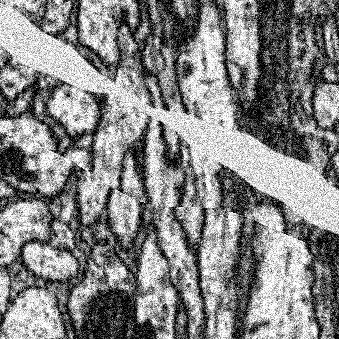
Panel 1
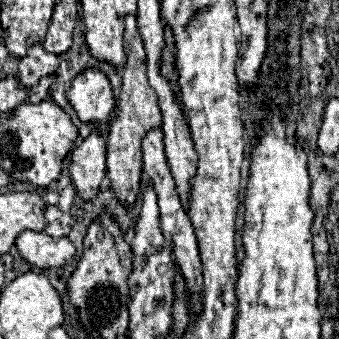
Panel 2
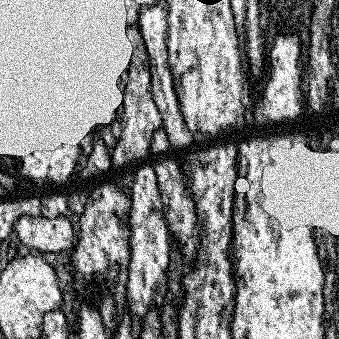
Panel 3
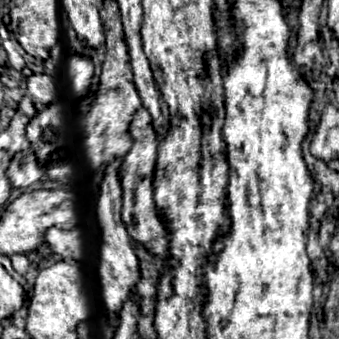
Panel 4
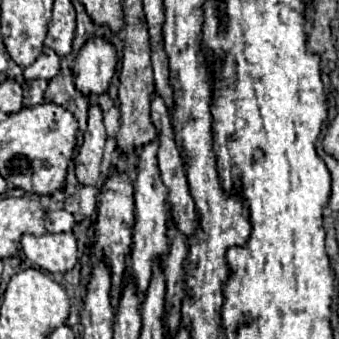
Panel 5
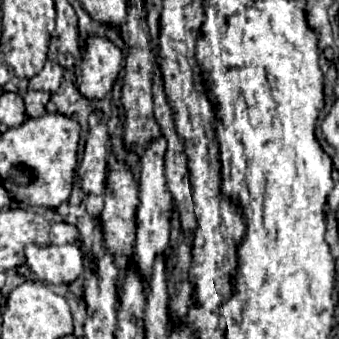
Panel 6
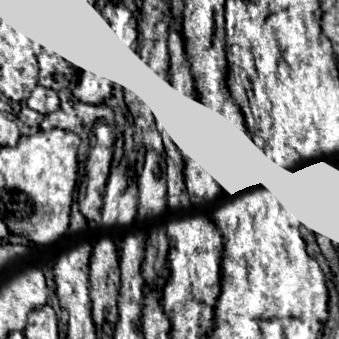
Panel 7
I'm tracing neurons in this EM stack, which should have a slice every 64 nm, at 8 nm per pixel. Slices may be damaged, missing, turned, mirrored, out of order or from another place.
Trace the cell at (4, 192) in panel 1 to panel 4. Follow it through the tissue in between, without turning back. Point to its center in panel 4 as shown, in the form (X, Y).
(22, 168)

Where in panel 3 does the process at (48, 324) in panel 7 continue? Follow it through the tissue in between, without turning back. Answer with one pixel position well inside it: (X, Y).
(55, 326)

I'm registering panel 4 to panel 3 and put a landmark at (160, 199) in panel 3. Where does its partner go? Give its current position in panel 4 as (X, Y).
(123, 229)

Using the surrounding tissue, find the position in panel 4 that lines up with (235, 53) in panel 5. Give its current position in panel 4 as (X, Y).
(217, 57)

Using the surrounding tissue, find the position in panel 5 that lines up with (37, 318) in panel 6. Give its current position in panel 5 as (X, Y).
(34, 307)

